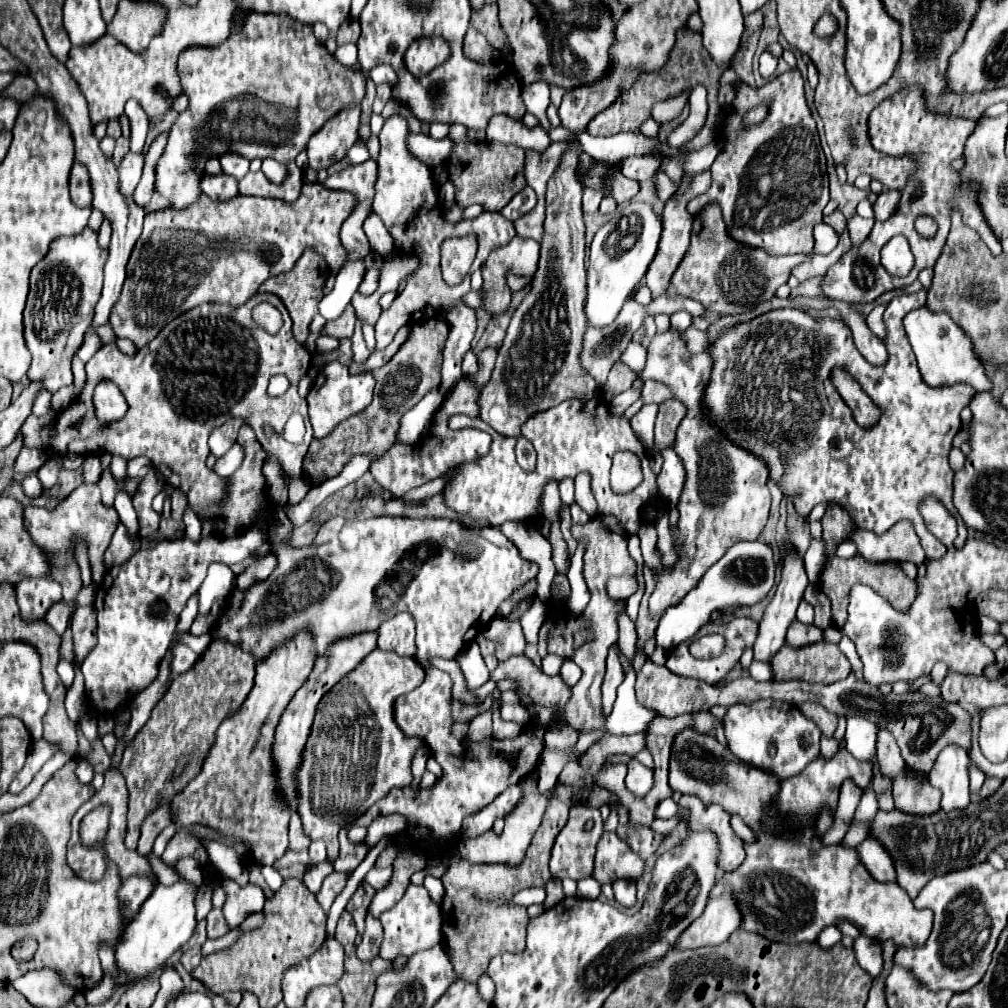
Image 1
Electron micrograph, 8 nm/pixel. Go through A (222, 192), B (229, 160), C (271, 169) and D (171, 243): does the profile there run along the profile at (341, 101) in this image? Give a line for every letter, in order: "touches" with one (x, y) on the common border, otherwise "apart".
A: touches (200, 183)
B: touches (235, 152)
C: touches (275, 160)
D: touches (187, 205)

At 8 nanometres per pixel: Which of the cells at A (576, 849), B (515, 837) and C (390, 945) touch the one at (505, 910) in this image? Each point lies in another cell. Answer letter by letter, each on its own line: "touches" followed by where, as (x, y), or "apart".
A: touches (554, 840)
B: touches (525, 851)
C: touches (442, 923)

